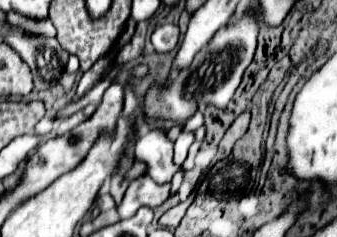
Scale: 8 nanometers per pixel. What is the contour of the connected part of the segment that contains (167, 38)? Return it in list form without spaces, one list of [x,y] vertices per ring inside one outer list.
[[[163,24],[155,28],[151,34],[151,42],[157,52],[171,52],[177,46],[179,40],[179,28],[175,24]]]

